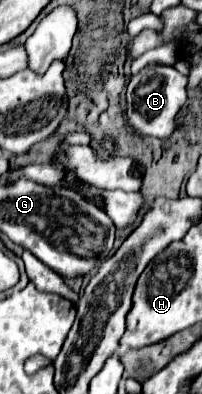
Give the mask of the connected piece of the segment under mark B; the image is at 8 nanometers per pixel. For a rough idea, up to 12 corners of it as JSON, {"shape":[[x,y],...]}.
{"shape":[[146,66],[126,90],[128,124],[170,138],[186,104],[186,76]]}

